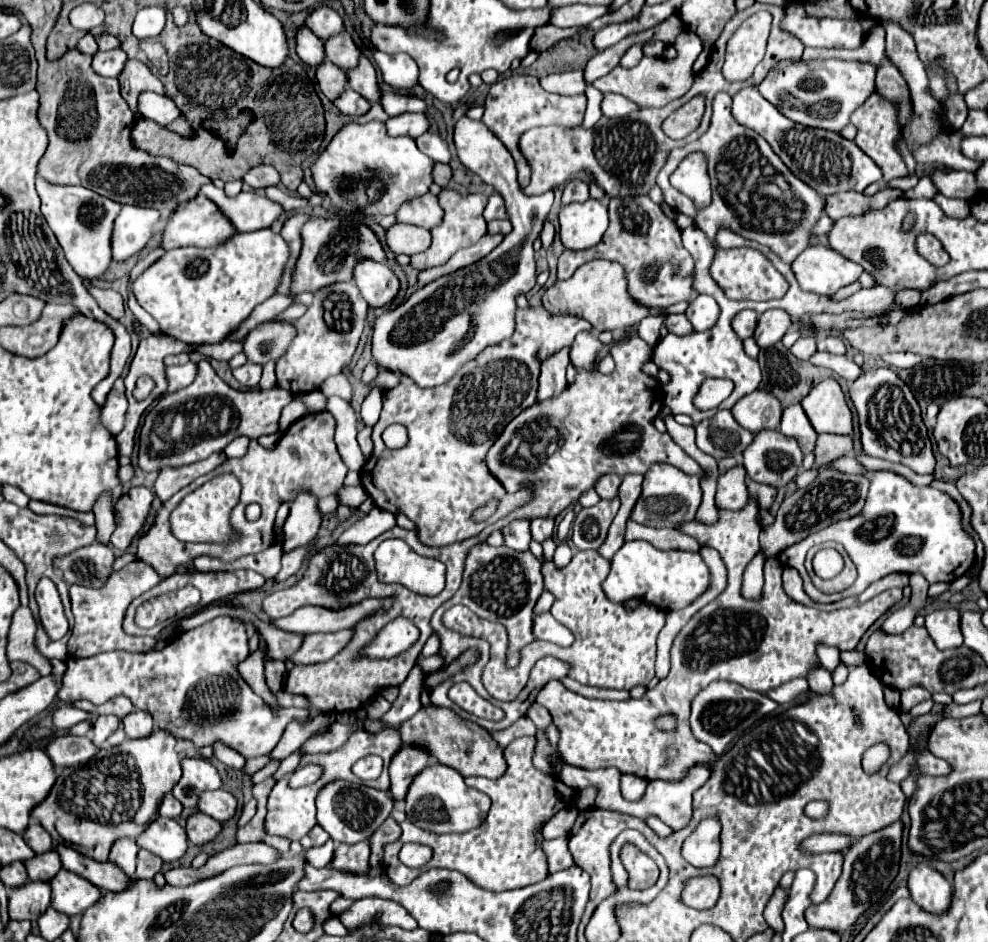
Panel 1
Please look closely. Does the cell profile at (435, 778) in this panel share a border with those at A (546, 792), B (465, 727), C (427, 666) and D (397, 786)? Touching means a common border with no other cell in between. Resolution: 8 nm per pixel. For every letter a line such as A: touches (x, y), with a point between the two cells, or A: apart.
A: touches (458, 833)
B: touches (449, 766)
C: apart
D: touches (413, 779)

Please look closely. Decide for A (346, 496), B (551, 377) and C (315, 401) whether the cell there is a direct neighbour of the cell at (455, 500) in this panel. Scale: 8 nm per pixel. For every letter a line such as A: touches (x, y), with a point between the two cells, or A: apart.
A: touches (365, 491)
B: touches (540, 367)
C: apart

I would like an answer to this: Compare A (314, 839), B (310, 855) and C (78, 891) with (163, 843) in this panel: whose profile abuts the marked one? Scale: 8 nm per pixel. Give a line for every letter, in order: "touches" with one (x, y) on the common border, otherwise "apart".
A: apart
B: apart
C: apart

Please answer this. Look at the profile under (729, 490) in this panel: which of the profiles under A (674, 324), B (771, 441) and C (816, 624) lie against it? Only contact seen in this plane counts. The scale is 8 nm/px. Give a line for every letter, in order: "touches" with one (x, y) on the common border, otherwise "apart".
A: apart
B: touches (743, 468)
C: touches (739, 509)

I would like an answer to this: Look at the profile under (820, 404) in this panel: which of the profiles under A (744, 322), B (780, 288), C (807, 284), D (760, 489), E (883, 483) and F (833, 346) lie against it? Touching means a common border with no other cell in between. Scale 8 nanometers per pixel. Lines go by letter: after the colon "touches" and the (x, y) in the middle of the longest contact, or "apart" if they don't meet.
A: apart
B: apart
C: apart
D: apart
E: apart
F: apart

